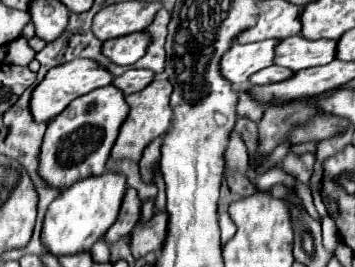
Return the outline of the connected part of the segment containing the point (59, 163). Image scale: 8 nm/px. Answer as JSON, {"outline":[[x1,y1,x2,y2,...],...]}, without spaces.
{"outline":[[102,87,74,99,58,117,48,123,40,147,38,173,50,187,70,187,80,179,100,175,110,157,110,149,118,137,118,129,128,115,124,93,116,87]]}

